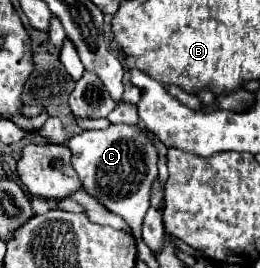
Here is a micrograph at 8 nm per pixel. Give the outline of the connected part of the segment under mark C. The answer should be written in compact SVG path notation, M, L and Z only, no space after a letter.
M109 125L99 131L81 131L69 141L73 151L73 167L83 181L83 189L93 195L103 207L123 217L133 229L135 239L141 239L141 223L149 207L151 185L157 179L159 153L147 133L139 125Z

